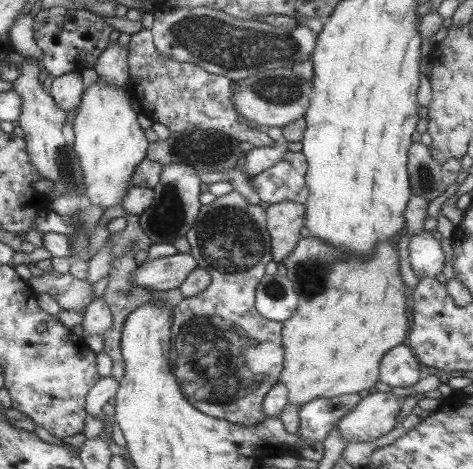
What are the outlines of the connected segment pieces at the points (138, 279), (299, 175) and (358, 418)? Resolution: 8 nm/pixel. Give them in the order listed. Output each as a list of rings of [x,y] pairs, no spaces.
[[[177,253],[156,260],[146,259],[133,274],[133,286],[146,291],[179,288],[197,266],[197,260],[190,254]]]
[[[288,150],[276,165],[250,178],[252,188],[262,202],[270,205],[284,201],[304,205],[310,197],[306,186],[307,170],[308,161],[303,152]]]
[[[377,391],[361,398],[336,424],[343,434],[344,444],[373,441],[394,430],[402,402],[391,392]]]

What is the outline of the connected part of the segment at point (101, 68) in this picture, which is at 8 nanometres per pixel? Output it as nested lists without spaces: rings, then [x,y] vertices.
[[[110,41],[94,65],[94,70],[103,81],[122,87],[129,78],[128,57],[129,52],[126,48],[118,41]]]

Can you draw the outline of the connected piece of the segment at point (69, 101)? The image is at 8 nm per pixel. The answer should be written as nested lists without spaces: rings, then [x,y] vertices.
[[[67,72],[54,79],[48,93],[53,101],[71,116],[79,108],[84,91],[81,73]]]

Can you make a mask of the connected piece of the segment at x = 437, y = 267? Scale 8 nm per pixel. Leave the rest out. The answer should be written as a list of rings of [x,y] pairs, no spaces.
[[[420,232],[410,239],[410,266],[420,279],[436,278],[444,270],[444,250],[431,232]]]

